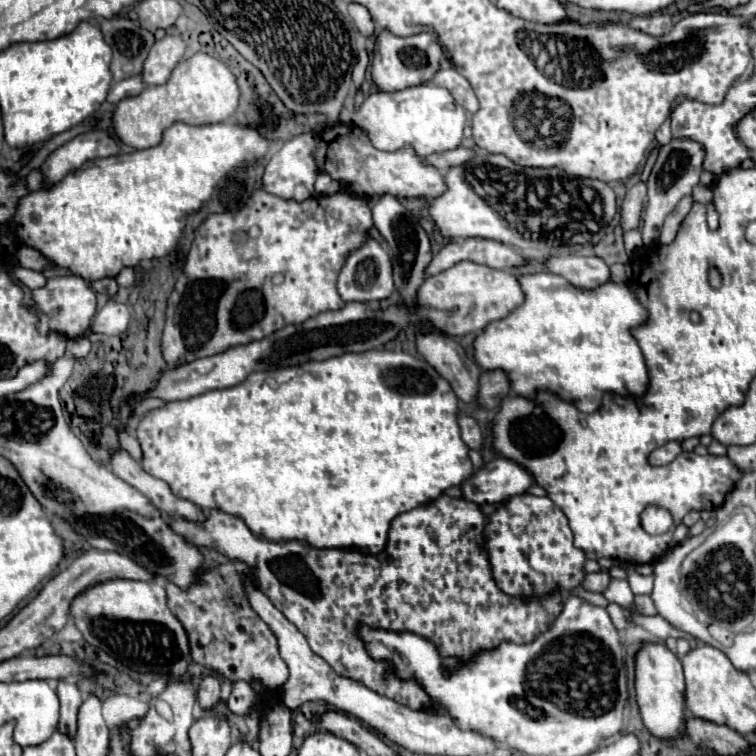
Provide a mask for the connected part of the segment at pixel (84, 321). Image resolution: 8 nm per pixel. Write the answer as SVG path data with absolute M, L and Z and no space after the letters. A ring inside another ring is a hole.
M80 276L48 278L46 286L40 290L34 290L32 294L36 302L34 312L40 318L38 330L42 334L58 330L58 332L68 334L70 338L76 338L90 326L90 318L94 316L94 310L96 310L96 294Z

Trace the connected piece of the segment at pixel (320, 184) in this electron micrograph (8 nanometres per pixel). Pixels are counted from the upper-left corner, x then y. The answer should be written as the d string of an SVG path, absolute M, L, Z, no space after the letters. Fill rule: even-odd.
M318 174L318 180L316 180L316 194L320 194L320 196L332 196L332 194L336 194L336 192L340 192L342 190L342 184L338 182L338 180L334 180L332 176L328 176L328 174Z

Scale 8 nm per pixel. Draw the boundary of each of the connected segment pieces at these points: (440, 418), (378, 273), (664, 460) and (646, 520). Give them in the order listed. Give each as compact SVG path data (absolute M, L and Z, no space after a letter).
M370 350L362 354L344 354L324 362L306 362L302 366L278 368L270 372L254 372L236 386L204 392L200 396L182 402L168 402L164 408L146 414L140 420L136 434L140 436L144 452L142 468L148 474L164 480L176 496L186 498L206 510L218 508L226 514L240 516L254 534L266 536L268 540L274 542L278 542L280 538L304 540L314 548L356 548L364 554L376 556L378 552L384 550L390 524L396 516L412 508L418 508L420 504L430 504L432 500L440 498L448 488L460 486L464 480L468 480L474 474L468 456L468 446L460 438L458 412L460 410L456 394L452 392L450 384L428 362L406 352Z
M366 238L366 242L354 250L348 260L342 266L340 278L338 278L338 294L344 302L372 302L372 300L384 300L392 294L392 264L386 254L386 250L374 240Z
M668 442L668 444L660 446L660 448L656 448L656 450L650 454L648 460L650 460L650 464L654 464L654 466L662 466L662 464L670 464L680 452L682 452L680 442Z
M646 506L644 512L640 514L640 520L642 520L642 528L648 534L664 534L672 528L672 514L658 506Z

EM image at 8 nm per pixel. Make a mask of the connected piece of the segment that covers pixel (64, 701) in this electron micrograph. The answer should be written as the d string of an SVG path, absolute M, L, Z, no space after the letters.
M58 680L56 692L60 698L60 726L58 726L58 730L64 736L68 736L70 740L74 740L78 710L80 710L80 704L84 702L84 698L72 680Z

